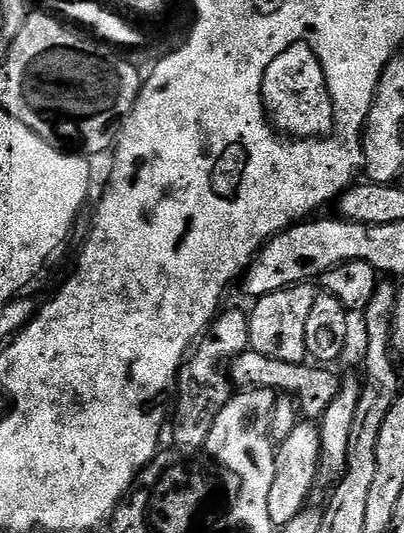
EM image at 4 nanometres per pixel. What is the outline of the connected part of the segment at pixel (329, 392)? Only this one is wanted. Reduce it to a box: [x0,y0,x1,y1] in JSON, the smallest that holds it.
[228,349,339,419]

